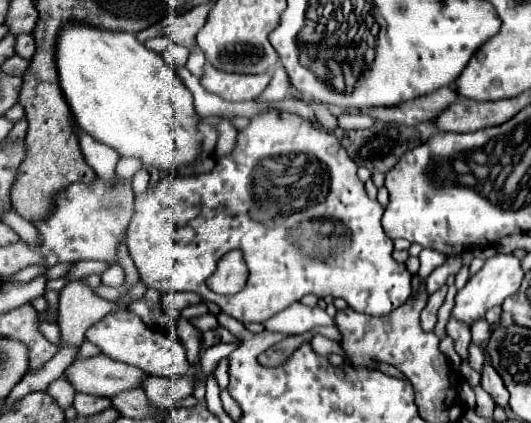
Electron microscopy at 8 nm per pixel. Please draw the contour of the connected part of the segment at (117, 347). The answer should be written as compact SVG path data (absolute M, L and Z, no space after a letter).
M120 309L120 311L108 313L104 319L94 323L86 331L86 339L90 343L98 345L102 349L102 353L106 353L106 357L120 361L120 363L134 365L134 367L146 371L146 375L164 375L168 379L180 379L180 377L186 377L190 371L186 349L178 341L178 337L170 337L166 333L148 329L142 323L142 319L130 309Z

